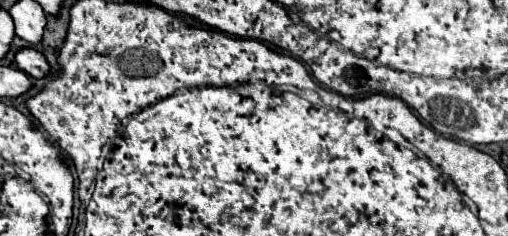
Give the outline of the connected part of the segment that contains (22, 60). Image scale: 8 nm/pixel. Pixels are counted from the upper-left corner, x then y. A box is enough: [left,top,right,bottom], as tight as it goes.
[16,47,50,79]

